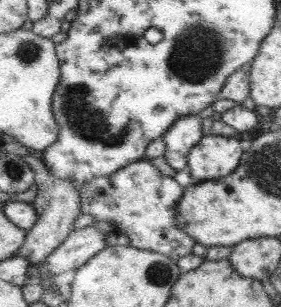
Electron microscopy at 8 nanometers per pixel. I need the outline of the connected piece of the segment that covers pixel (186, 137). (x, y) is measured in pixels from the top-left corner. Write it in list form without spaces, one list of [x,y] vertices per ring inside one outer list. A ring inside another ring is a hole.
[[[187,115],[175,121],[163,136],[165,147],[165,160],[175,171],[187,170],[187,155],[193,145],[203,137],[201,132],[203,122],[197,115]]]

